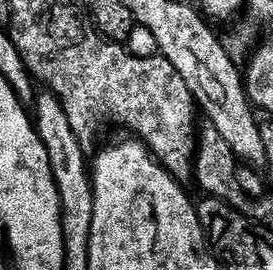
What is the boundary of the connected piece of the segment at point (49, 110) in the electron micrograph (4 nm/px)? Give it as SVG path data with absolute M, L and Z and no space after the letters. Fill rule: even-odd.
M47 89L39 90L36 95L37 107L38 135L48 149L48 159L58 186L58 196L62 201L62 232L70 235L72 239L84 239L82 223L92 223L92 217L96 213L92 167L88 159L86 163L87 148L72 129L72 125L68 122L68 113L64 113L64 105L53 92Z

